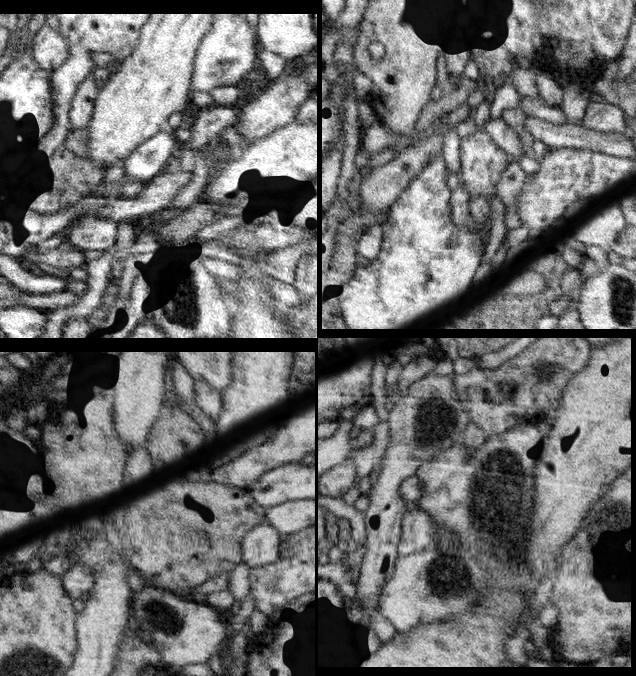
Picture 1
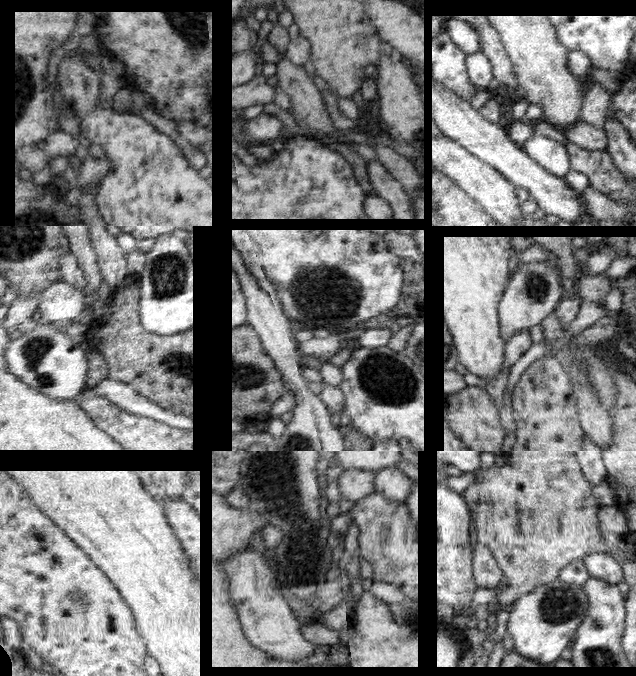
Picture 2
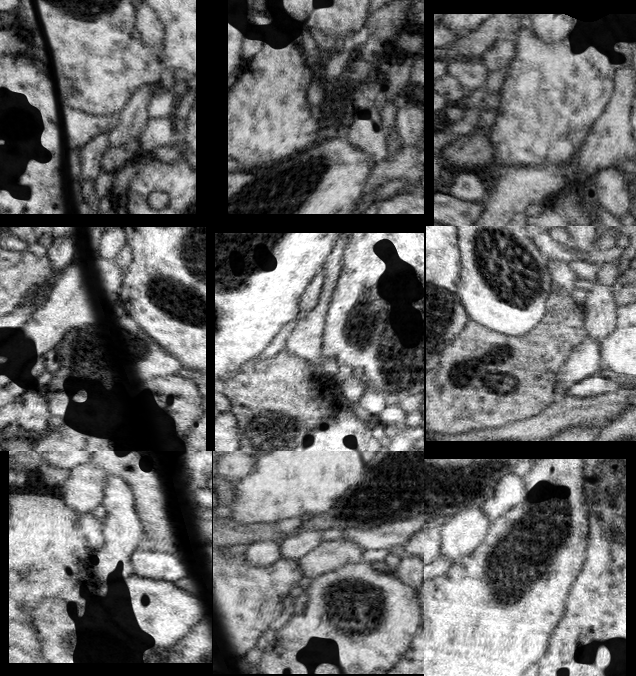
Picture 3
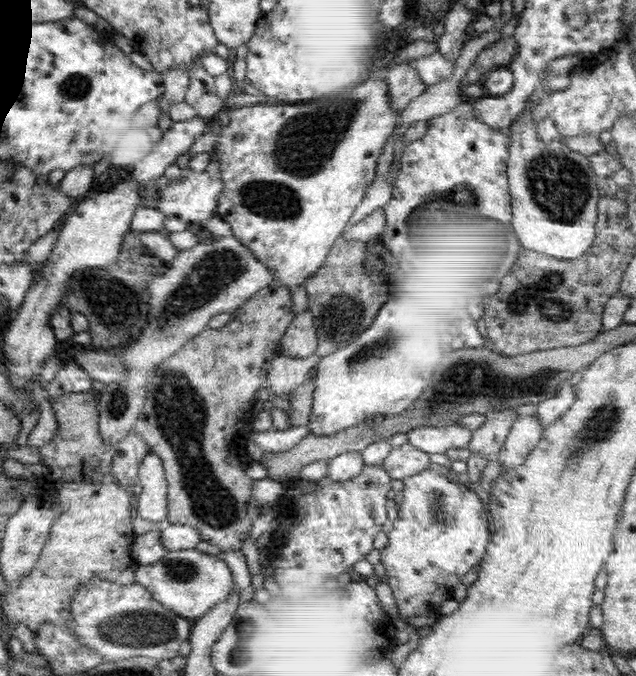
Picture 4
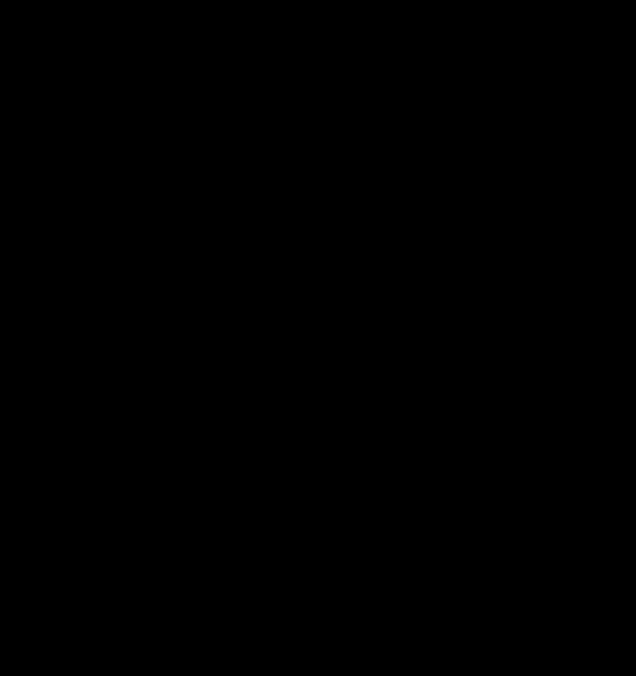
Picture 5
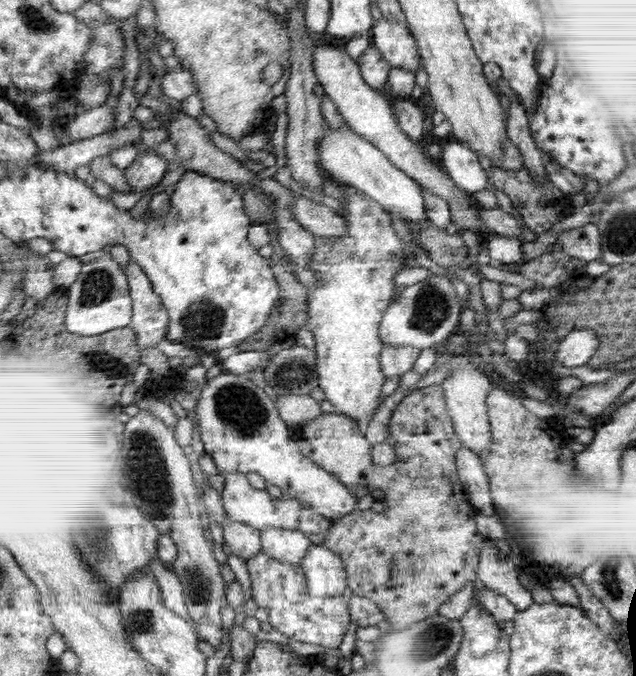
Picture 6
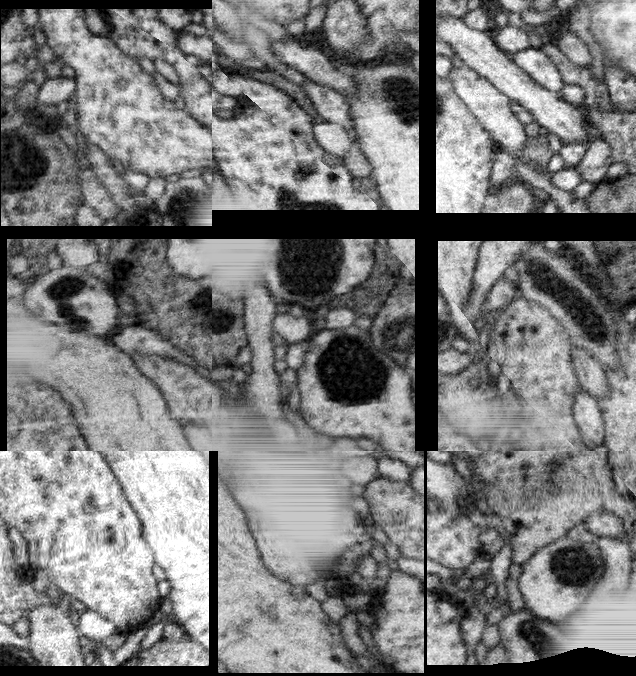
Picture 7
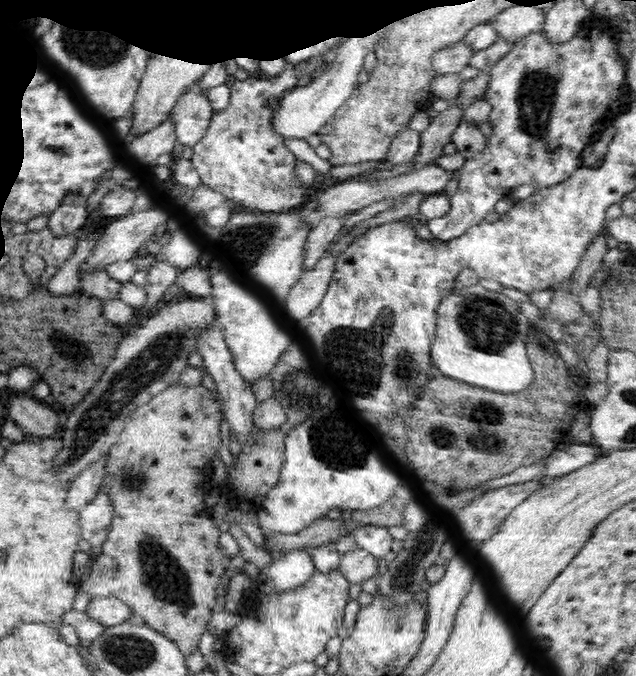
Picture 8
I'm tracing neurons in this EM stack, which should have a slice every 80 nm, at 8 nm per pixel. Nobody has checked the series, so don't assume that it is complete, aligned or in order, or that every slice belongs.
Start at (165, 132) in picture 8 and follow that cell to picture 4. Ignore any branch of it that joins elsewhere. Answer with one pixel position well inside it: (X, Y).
(175, 81)

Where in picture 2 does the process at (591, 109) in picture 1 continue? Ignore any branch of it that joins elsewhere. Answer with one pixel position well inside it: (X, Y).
(301, 205)

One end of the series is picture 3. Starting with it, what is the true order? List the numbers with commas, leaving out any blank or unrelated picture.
3, 4, 8, 7, 2, 6, 1

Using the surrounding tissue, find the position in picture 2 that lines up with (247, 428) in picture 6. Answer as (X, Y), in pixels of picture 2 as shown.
(397, 395)

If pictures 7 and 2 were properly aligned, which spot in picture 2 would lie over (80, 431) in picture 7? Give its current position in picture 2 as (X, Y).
(46, 510)

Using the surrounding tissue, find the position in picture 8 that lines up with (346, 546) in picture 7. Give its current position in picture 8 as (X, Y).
(368, 652)

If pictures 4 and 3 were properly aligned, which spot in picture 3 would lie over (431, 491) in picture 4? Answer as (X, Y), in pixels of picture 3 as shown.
(349, 587)

